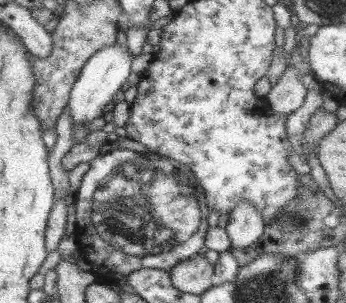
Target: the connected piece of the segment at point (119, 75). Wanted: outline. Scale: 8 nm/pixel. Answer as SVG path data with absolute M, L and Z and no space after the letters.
M113 44L107 48L95 52L82 69L77 82L71 90L69 98L69 112L71 112L71 120L73 120L73 127L71 127L71 137L74 145L85 140L85 136L89 136L89 129L87 124L91 120L95 120L100 116L104 116L103 110L107 104L111 103L113 97L121 93L121 88L127 83L127 78L132 72L131 63L133 63L133 55L129 53L127 46L121 44Z

